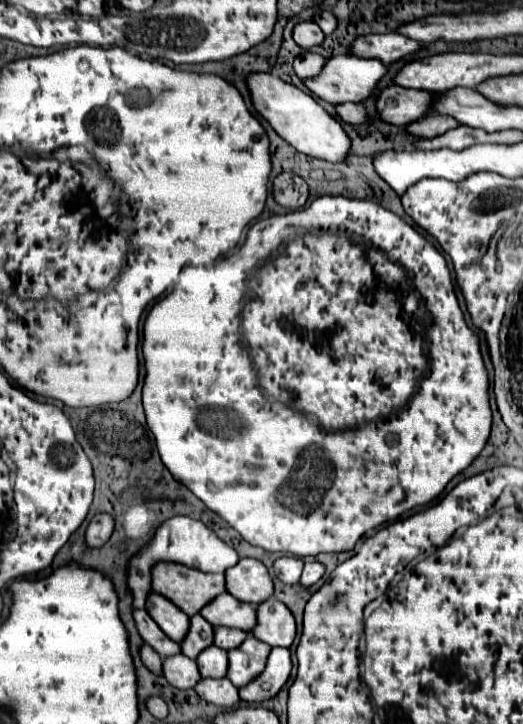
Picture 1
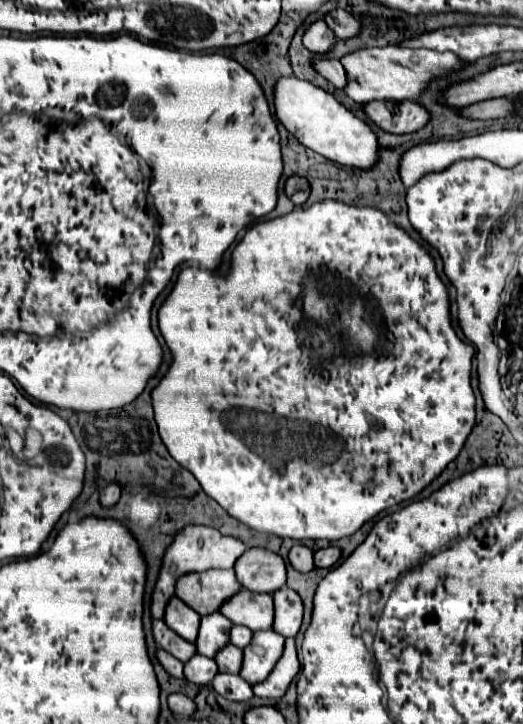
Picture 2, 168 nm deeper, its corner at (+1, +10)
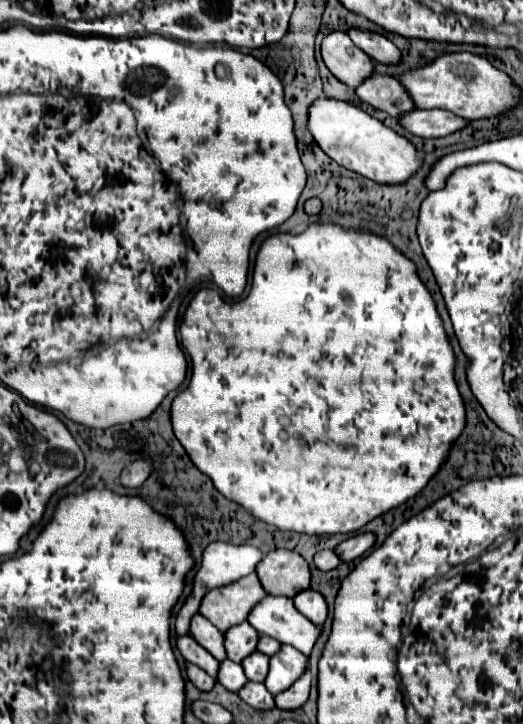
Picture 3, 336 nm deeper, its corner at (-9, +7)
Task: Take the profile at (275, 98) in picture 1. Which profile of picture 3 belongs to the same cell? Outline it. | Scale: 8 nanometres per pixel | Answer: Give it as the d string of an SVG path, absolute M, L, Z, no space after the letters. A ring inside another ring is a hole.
M326 95L316 99L308 109L308 129L330 159L376 183L402 183L410 179L422 163L422 153L418 153L406 137L400 137L366 111L340 99Z

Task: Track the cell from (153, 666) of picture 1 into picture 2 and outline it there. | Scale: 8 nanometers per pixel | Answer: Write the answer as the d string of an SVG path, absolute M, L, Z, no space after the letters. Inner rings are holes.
M158 650L158 658L160 658L160 664L164 666L164 670L166 670L170 676L174 676L174 678L184 678L184 664L182 664L178 658L174 658L172 654L168 654L168 652L164 652L164 650Z

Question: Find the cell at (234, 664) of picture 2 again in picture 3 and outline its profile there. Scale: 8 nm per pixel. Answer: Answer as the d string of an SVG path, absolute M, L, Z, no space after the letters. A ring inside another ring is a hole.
M254 651L248 659L244 659L242 667L244 667L244 673L248 675L250 681L258 681L262 683L266 679L266 673L268 673L268 655L260 653L260 651Z

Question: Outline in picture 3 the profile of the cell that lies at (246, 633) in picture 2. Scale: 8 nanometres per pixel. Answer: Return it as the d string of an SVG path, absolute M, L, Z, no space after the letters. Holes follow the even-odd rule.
M260 637L260 643L256 645L258 647L258 651L260 653L266 653L266 655L274 655L278 649L280 649L280 643L276 641L276 639L272 639L272 637Z

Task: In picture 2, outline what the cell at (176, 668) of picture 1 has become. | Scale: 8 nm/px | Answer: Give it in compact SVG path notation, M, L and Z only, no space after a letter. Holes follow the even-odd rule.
M196 654L190 662L184 664L184 674L186 674L186 680L194 684L210 684L218 674L218 664L214 658Z

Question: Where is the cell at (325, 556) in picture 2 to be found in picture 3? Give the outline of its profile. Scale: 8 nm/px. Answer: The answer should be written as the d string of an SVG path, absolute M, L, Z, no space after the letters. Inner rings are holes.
M364 533L364 535L354 535L346 541L342 541L334 551L340 557L342 563L352 563L354 559L362 557L372 545L374 545L376 537L372 533Z

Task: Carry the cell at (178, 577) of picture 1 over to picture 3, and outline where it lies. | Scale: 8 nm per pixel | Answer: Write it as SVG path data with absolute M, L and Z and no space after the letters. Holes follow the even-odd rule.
M250 573L236 583L208 591L200 603L200 613L214 623L214 627L226 631L232 625L246 621L250 609L262 597L266 597L266 591L262 589L256 573Z

